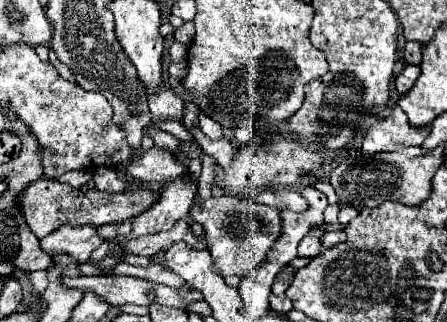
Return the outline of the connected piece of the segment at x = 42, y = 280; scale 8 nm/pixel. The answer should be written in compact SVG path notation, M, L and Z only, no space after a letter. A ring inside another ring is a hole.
M43 270L43 272L29 272L29 280L31 280L31 284L33 284L33 288L39 292L39 294L43 294L43 290L47 288L47 276L45 276L47 272Z

